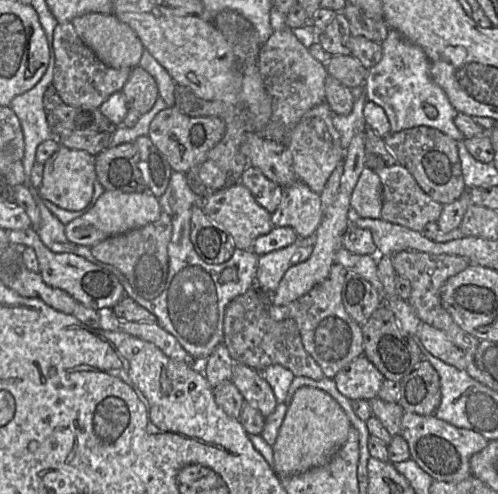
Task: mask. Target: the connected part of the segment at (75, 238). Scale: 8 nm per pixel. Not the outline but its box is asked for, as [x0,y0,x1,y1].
[65,191,161,247]

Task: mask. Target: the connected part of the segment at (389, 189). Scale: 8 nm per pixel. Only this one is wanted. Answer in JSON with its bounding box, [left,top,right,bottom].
[374,163,444,233]

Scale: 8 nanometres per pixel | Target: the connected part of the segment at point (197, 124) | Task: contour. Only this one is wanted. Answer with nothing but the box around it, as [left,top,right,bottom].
[147,107,225,172]

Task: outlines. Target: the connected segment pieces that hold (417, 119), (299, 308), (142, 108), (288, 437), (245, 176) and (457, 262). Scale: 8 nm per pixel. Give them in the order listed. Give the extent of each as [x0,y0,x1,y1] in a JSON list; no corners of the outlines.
[[364,29,465,141],[268,263,364,378],[121,66,159,116],[273,387,350,478],[240,166,284,213],[392,251,480,359]]

